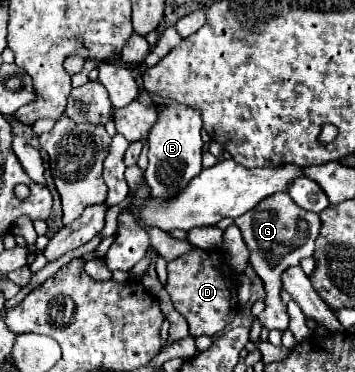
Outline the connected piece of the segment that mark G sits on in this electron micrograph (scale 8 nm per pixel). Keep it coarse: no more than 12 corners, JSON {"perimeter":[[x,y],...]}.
{"perimeter":[[286,192],[234,224],[266,290],[258,316],[288,330],[282,274],[314,254],[320,218]]}

